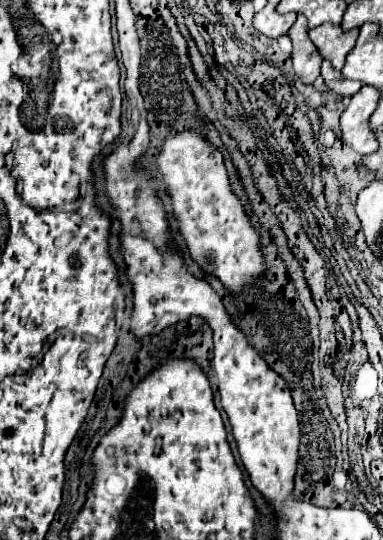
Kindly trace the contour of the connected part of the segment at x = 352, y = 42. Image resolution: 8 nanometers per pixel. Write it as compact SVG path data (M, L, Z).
M320 24L310 30L310 38L316 44L316 48L320 50L320 54L326 60L330 60L336 70L342 70L346 56L356 46L358 32L360 32L358 28L344 32L336 24Z

